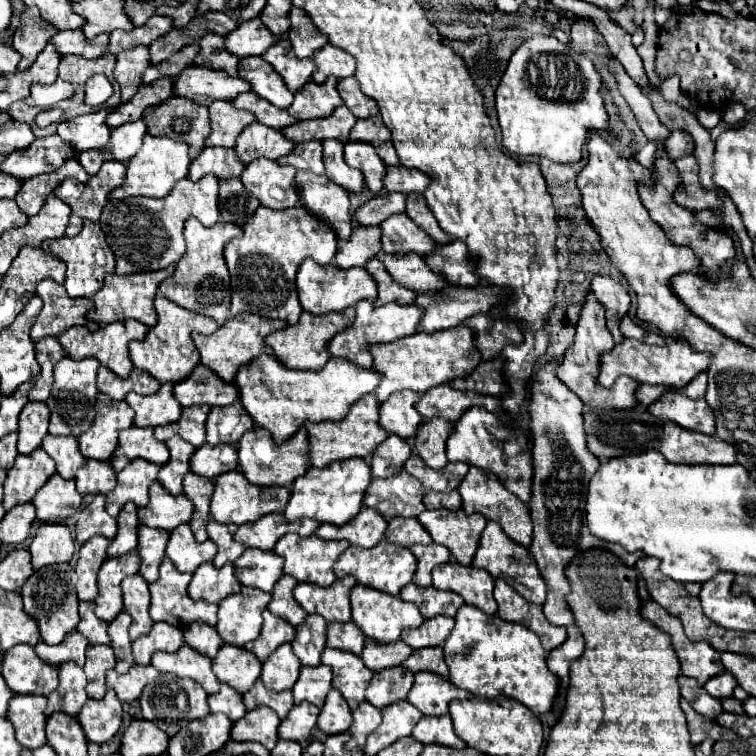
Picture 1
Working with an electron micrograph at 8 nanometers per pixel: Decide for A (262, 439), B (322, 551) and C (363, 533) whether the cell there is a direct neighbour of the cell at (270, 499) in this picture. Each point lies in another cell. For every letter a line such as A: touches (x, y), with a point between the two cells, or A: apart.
A: touches (260, 485)
B: apart
C: apart

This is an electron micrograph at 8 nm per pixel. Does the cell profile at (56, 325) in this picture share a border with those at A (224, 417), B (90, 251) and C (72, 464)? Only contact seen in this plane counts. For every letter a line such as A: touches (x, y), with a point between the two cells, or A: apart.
A: apart
B: touches (74, 297)
C: apart

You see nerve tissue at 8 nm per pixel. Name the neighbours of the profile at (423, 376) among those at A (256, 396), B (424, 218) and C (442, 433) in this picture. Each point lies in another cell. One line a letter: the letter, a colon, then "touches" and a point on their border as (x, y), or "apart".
A: touches (380, 375)
B: apart
C: apart

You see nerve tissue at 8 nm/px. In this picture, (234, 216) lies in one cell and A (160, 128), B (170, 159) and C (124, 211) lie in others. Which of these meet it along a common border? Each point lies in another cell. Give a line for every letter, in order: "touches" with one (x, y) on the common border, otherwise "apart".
A: apart
B: apart
C: touches (218, 200)

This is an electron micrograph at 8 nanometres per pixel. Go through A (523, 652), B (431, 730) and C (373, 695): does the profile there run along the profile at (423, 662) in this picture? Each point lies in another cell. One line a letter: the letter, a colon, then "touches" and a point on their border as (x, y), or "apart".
A: touches (445, 662)
B: apart
C: touches (408, 669)

